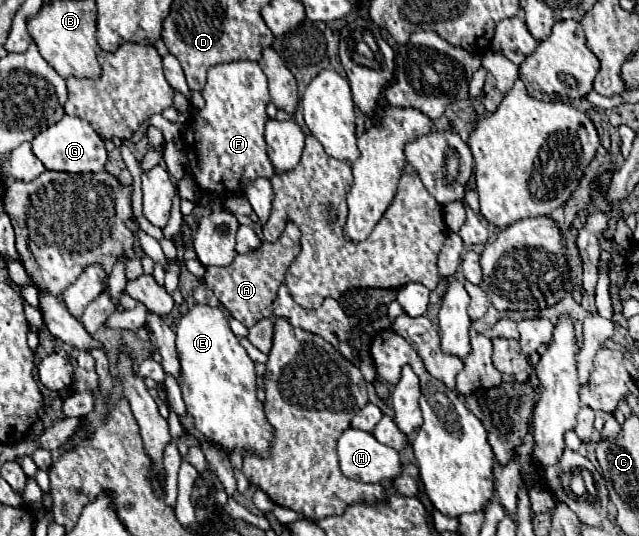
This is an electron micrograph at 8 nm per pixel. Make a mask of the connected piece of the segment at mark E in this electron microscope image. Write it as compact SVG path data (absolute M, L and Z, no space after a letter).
M197 304L197 308L191 308L179 318L175 334L181 360L179 386L195 428L227 454L237 450L241 456L255 454L259 458L269 458L271 446L275 444L275 430L267 422L263 402L257 398L255 362L231 332L225 312L221 308Z

